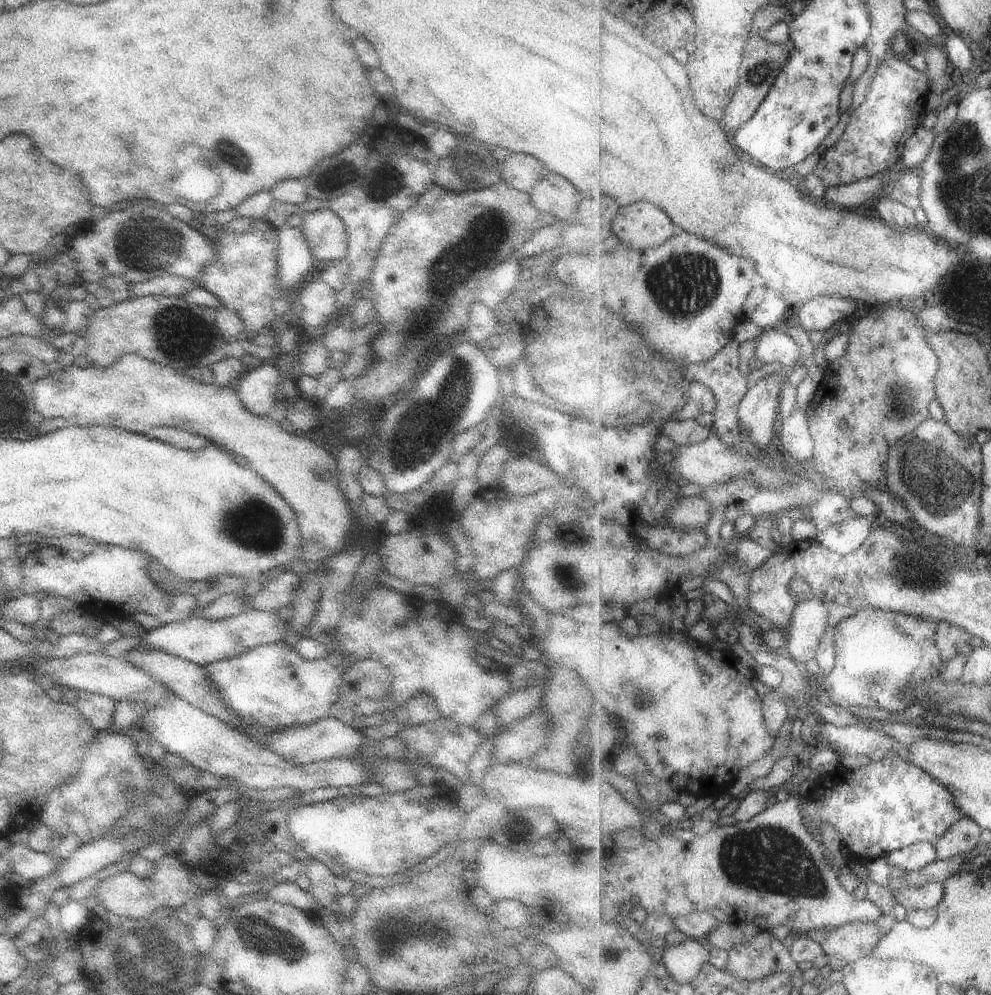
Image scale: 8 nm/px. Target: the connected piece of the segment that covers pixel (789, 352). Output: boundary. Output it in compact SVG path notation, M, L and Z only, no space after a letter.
M786 324L765 328L758 337L757 358L762 363L780 362L787 368L802 359L798 342L788 334Z

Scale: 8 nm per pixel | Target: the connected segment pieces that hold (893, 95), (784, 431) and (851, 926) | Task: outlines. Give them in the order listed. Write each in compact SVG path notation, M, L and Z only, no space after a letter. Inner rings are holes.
M888 58L877 70L877 75L867 93L865 100L856 112L852 122L849 122L844 138L828 149L822 156L818 172L832 174L832 186L852 184L862 181L864 178L876 178L879 174L885 174L886 170L892 170L894 164L905 157L908 150L908 142L914 138L917 129L921 127L922 120L926 116L926 104L931 93L930 76L910 66L906 60L900 58Z
M793 410L790 416L778 419L777 442L787 455L800 462L814 458L817 442L811 433L807 412Z
M894 914L885 915L878 920L866 922L850 922L844 924L822 942L825 954L830 958L835 956L846 963L858 962L879 946L879 942L898 924Z

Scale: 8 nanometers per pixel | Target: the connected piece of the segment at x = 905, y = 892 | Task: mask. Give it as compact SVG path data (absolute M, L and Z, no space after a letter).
M893 870L890 876L890 889L897 902L903 904L908 910L937 908L946 896L946 883L936 881L925 884L920 888L910 886L904 870Z

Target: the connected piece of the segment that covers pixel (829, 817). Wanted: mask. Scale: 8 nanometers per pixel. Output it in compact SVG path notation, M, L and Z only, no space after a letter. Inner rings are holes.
M895 753L873 758L870 764L858 770L846 768L840 763L835 771L814 778L813 790L801 805L804 821L810 829L815 829L819 836L820 828L824 824L830 824L840 834L843 849L850 852L847 857L852 863L866 864L876 858L886 858L891 852L916 843L929 842L937 845L948 834L948 830L952 830L952 826L966 818L964 810L960 810L956 796L948 786L944 786L944 783L922 766L910 764Z

